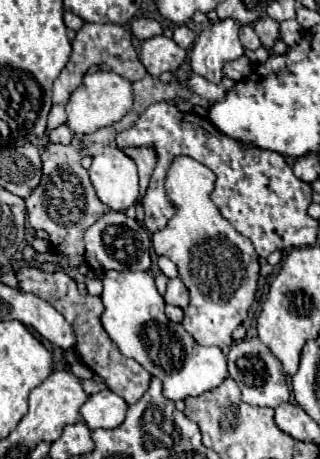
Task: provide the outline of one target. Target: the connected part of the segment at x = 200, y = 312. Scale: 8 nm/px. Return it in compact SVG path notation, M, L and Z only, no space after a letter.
M184 155L172 159L166 173L164 189L176 213L164 229L152 235L152 247L156 255L168 257L178 267L180 279L190 291L190 305L184 309L184 321L182 321L184 329L196 339L198 345L216 345L220 349L228 349L232 345L232 331L246 319L248 307L252 305L254 293L258 289L258 255L254 253L250 239L240 235L212 203L210 193L214 189L214 183L216 175L202 163Z

